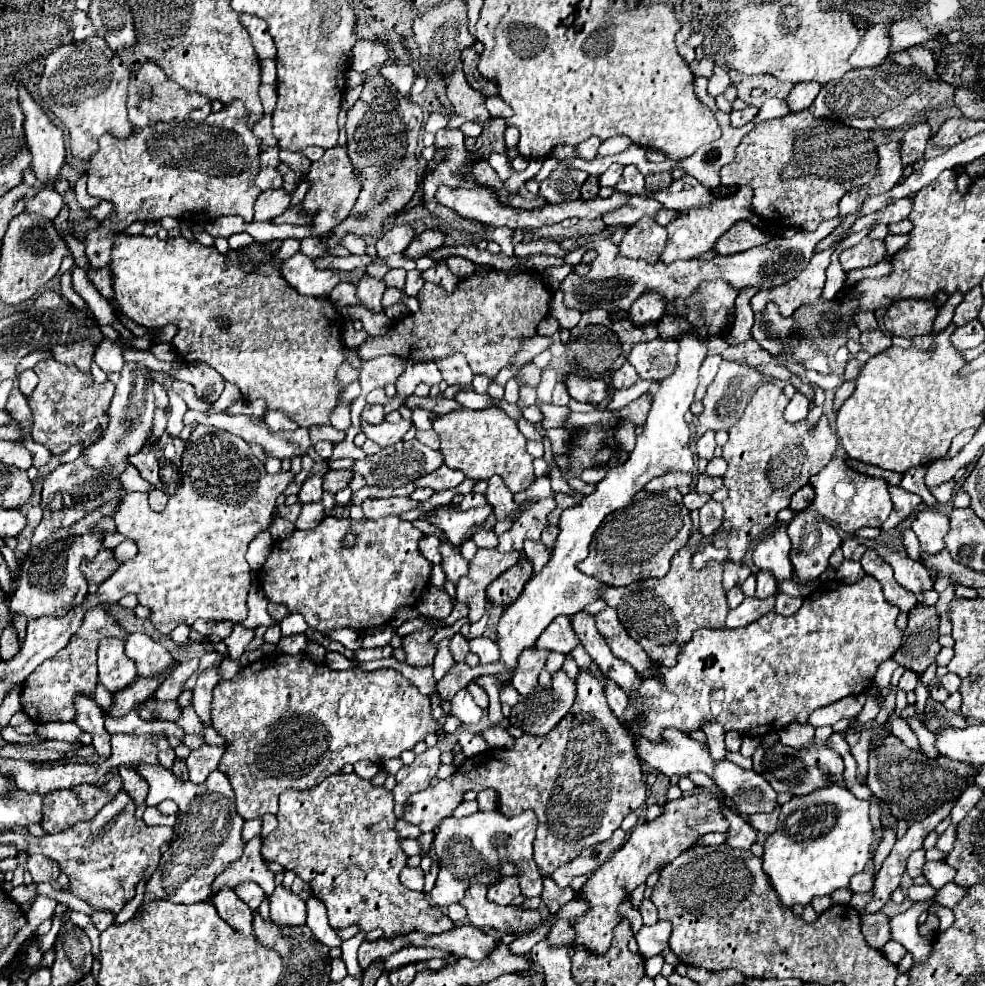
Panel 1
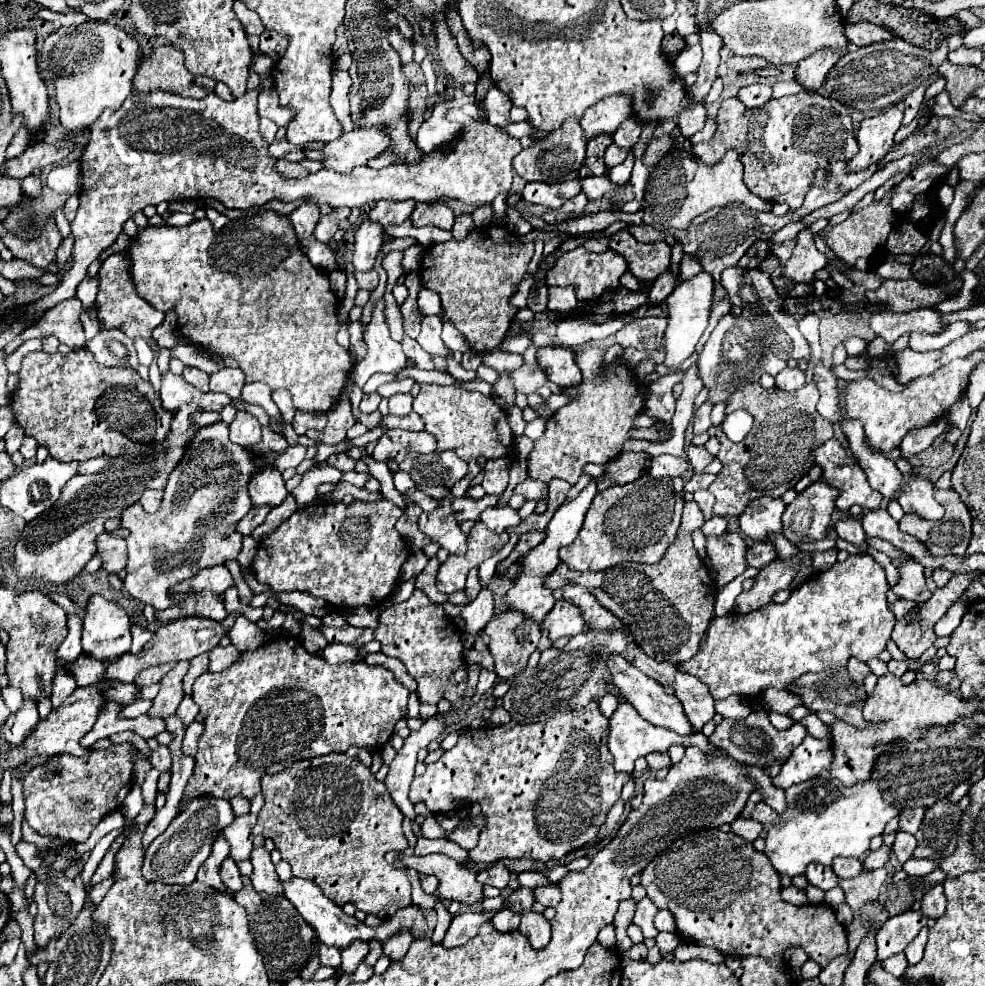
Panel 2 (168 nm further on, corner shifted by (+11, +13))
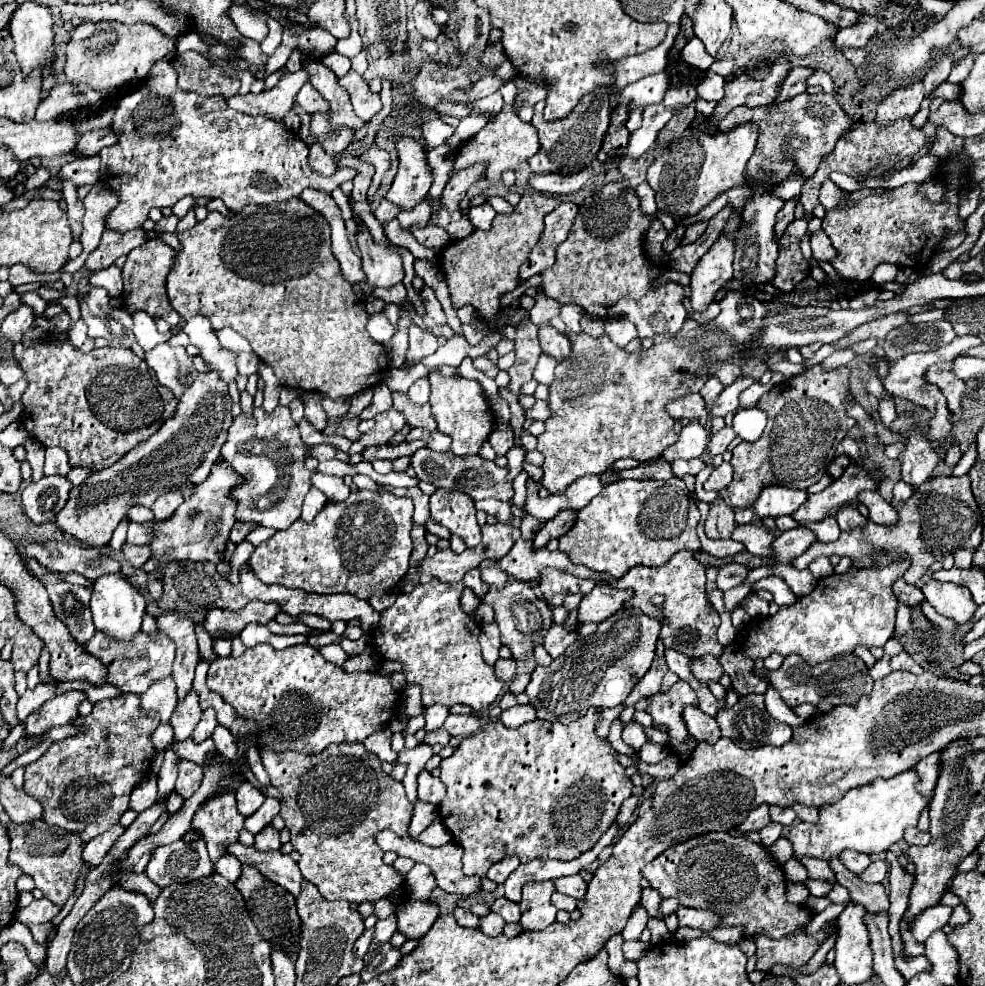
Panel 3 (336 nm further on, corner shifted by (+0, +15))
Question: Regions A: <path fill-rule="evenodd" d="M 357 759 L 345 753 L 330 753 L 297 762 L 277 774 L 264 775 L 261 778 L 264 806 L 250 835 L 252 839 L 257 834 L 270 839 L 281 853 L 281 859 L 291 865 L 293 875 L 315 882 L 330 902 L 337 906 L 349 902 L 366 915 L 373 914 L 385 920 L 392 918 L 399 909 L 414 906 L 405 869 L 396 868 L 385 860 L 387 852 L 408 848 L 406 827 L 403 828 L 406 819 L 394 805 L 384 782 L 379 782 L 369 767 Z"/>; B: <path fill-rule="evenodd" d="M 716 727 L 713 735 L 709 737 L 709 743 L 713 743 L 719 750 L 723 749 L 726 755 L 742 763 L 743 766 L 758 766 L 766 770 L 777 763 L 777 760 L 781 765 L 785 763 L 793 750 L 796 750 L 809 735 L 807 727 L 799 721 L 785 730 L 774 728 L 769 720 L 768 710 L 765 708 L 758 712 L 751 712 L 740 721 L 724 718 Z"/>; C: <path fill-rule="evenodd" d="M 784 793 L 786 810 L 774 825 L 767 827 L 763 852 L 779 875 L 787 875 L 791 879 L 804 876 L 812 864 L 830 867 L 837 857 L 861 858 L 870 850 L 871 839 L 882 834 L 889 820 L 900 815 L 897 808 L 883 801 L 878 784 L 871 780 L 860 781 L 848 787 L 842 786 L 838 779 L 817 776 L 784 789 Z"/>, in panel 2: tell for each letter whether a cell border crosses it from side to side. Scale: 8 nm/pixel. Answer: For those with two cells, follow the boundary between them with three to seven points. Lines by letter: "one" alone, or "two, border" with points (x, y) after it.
A: one
B: one
C: one

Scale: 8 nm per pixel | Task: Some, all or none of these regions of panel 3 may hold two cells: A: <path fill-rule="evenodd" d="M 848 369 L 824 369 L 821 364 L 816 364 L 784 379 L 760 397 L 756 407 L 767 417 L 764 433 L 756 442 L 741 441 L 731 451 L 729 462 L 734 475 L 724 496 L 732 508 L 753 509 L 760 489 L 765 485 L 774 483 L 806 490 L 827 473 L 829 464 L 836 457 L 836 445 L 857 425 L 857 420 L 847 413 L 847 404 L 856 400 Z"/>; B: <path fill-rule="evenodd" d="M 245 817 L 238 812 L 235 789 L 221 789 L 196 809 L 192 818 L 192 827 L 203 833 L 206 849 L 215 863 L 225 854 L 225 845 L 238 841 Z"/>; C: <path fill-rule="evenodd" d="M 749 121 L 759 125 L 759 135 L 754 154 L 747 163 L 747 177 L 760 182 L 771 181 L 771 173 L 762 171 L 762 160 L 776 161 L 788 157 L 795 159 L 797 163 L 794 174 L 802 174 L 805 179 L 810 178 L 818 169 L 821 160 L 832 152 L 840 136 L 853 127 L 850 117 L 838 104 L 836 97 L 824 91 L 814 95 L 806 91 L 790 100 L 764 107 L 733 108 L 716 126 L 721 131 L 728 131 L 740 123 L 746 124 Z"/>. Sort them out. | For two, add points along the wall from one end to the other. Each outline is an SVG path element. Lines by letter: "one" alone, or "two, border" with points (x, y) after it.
A: one
B: one
C: one

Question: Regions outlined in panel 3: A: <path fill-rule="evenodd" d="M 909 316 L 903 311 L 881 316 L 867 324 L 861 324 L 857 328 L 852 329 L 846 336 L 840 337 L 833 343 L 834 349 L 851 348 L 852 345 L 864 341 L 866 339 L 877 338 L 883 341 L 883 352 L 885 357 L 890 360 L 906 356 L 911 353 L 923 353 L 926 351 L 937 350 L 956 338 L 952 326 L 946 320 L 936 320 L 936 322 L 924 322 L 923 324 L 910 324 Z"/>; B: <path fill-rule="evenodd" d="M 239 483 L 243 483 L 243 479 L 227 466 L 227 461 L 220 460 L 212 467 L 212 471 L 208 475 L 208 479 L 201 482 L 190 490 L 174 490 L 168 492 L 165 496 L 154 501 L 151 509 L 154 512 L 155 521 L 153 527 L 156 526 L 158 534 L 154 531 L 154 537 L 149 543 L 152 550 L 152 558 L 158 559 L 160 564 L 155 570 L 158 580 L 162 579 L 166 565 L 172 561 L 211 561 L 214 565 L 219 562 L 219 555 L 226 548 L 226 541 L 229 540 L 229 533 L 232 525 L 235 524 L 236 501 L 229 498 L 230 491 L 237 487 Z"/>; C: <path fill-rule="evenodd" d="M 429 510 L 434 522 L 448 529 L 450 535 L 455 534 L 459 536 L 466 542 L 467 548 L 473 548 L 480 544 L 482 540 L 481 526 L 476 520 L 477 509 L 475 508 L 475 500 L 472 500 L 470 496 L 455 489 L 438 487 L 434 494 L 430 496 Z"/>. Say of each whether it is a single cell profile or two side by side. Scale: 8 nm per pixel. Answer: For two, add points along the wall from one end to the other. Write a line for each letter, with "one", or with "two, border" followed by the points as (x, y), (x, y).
A: two, border (908, 323), (894, 327), (883, 340)
B: two, border (183, 491), (183, 499), (174, 513), (167, 520), (155, 521)
C: one

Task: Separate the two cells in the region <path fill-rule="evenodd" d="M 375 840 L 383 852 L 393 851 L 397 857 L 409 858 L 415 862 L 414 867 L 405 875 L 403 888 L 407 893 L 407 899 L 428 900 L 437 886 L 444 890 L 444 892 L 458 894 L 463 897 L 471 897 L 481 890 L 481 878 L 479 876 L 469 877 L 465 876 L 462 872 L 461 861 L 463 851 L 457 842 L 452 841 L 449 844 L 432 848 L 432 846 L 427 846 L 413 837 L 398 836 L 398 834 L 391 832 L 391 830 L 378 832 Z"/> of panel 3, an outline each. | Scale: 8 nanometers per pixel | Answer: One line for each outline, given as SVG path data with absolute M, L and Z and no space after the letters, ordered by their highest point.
M382 830L378 832L375 836L375 840L376 844L380 846L383 852L393 851L397 857L409 858L415 863L425 865L429 871L432 871L434 878L436 878L436 885L444 890L444 892L458 894L463 897L471 897L481 890L481 878L479 878L479 876L469 877L465 876L462 872L461 861L463 851L460 844L457 842L452 841L449 844L432 848L432 846L427 846L413 837L398 836L398 834L391 832L391 830Z
M414 863L414 867L405 875L403 888L407 899L425 901L430 899L433 890L437 888L436 878L425 865Z

